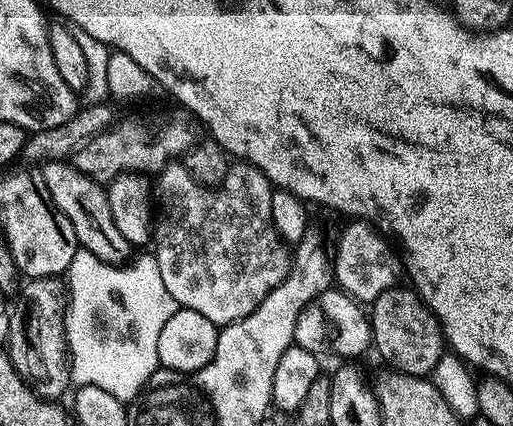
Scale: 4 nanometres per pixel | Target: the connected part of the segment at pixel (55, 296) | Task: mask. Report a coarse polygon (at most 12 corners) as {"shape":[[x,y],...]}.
{"shape":[[57,278],[26,279],[22,378],[47,401],[72,383]]}

